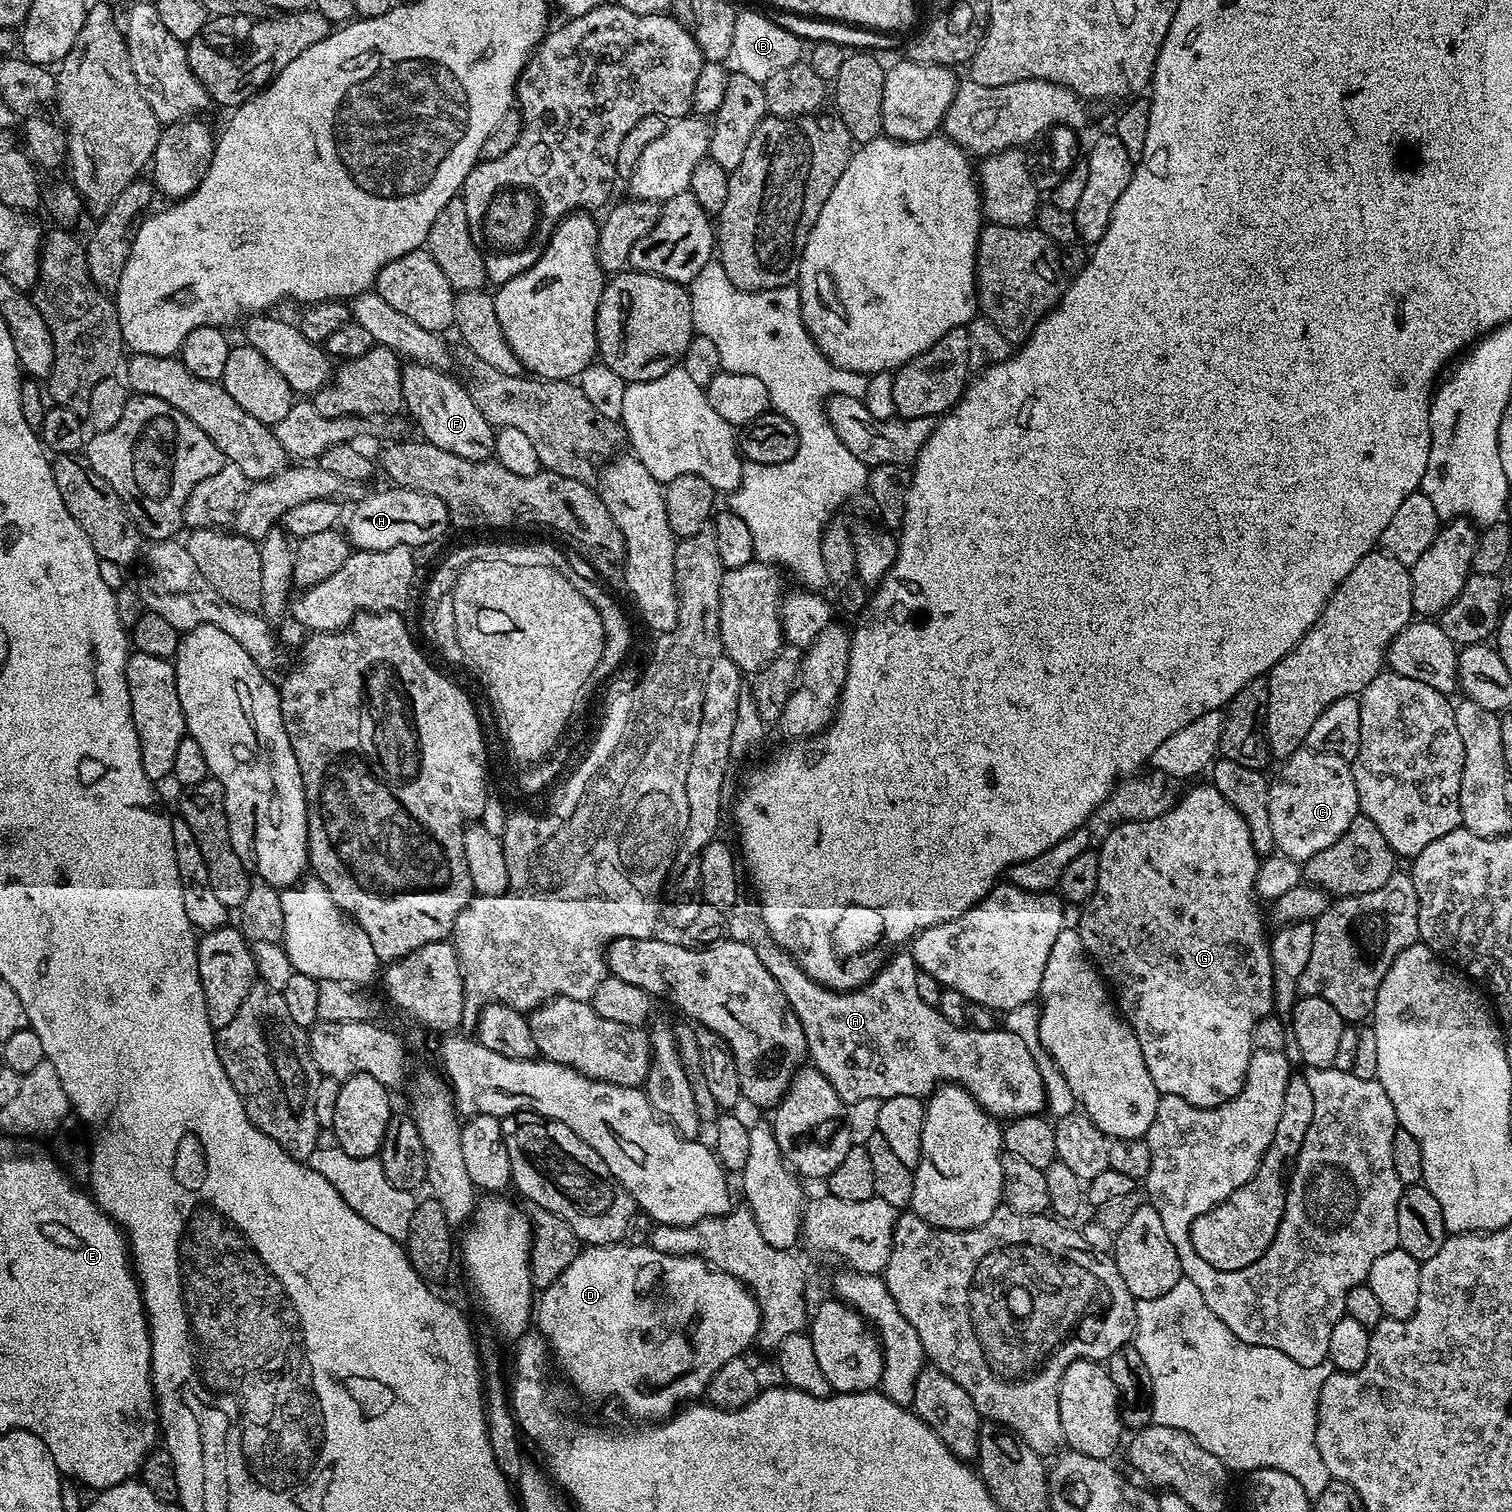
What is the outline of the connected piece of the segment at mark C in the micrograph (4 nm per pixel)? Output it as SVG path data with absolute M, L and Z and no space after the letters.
M1310 747L1298 749L1295 754L1283 761L1280 777L1270 784L1270 830L1274 830L1276 852L1288 856L1291 860L1303 862L1314 858L1318 850L1326 850L1326 846L1334 846L1342 834L1354 822L1360 812L1358 790L1354 786L1354 774L1349 761L1329 752L1319 752Z

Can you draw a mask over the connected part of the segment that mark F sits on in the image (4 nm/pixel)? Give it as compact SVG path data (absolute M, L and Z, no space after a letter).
M405 363L400 377L406 412L420 423L419 435L428 443L438 446L438 450L450 450L450 454L458 454L458 458L493 459L497 429L484 417L482 410L478 410L471 391L448 374L429 364Z

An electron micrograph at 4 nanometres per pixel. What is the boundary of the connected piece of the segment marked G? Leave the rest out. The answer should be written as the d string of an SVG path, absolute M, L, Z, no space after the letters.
M1204 782L1189 792L1187 789L1176 805L1158 818L1120 822L1112 830L1098 845L1098 886L1092 897L1079 909L1078 931L1084 949L1106 981L1107 987L1114 993L1120 1015L1134 1030L1138 1046L1142 1046L1142 1058L1146 1058L1146 1070L1150 1070L1150 1078L1154 1078L1154 1086L1159 1092L1165 1096L1182 1098L1196 1108L1217 1108L1242 1090L1254 1051L1254 1026L1258 1026L1263 1016L1273 1015L1274 1012L1272 945L1269 929L1264 929L1266 916L1265 913L1264 916L1260 913L1262 904L1256 894L1256 875L1260 870L1261 857L1254 850L1254 842L1250 842L1250 830L1242 814L1238 814L1238 810L1234 810L1234 806L1230 806L1230 802L1226 802L1226 798L1222 798L1222 794L1210 782Z

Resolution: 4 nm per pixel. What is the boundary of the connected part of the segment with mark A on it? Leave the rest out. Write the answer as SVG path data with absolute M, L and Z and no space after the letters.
M757 943L755 950L802 1022L811 1067L824 1075L845 1104L862 1098L927 1098L941 1084L956 1084L997 1118L1035 1116L1045 1111L1042 1074L1026 1042L1007 1030L983 1032L946 1022L939 1008L926 1006L918 995L914 982L918 969L907 951L897 951L876 977L860 988L836 992L807 976L777 944Z

